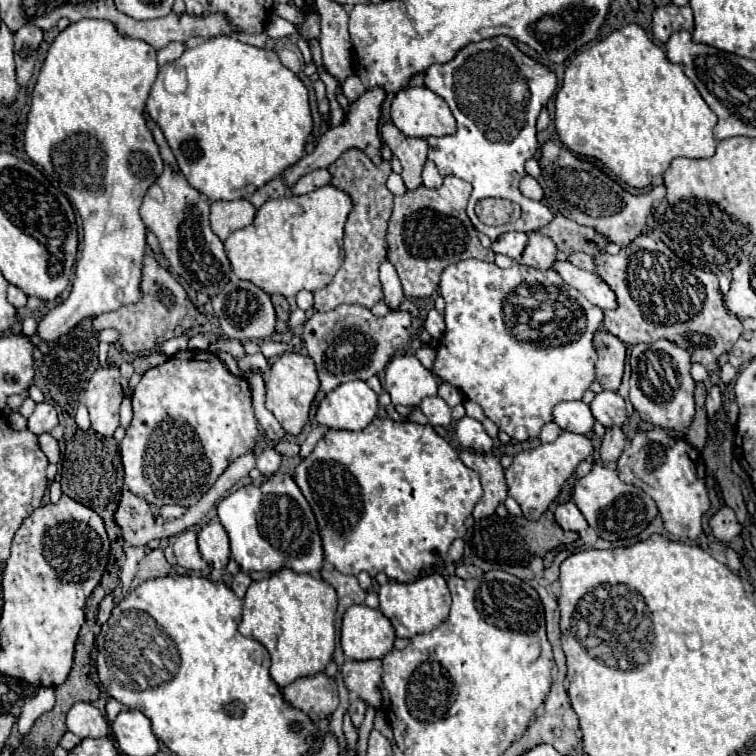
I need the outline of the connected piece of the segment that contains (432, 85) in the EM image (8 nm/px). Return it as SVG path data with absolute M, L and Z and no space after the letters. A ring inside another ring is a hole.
M497 36L481 42L471 42L461 48L447 64L431 64L425 70L425 86L441 96L457 120L455 134L427 138L429 160L435 162L441 176L457 176L473 186L467 216L473 226L495 240L507 230L537 230L551 222L553 214L543 202L529 200L519 192L519 180L525 176L523 164L535 156L539 142L535 122L541 108L557 88L555 72L525 56L511 38ZM481 198L507 198L521 206L521 216L513 224L487 228L475 216L475 202Z

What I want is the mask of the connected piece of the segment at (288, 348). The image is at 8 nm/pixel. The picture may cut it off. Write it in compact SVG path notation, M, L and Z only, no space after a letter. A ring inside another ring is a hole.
M261 340L259 341L259 346L261 352L266 358L273 357L279 355L284 352L301 352L302 346L297 345L293 346L291 344L285 344L280 342L274 342L270 340Z

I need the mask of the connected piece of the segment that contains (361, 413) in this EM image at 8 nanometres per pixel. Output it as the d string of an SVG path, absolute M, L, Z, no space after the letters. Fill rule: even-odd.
M351 380L329 392L315 414L317 424L333 430L365 430L377 416L377 394L363 382Z

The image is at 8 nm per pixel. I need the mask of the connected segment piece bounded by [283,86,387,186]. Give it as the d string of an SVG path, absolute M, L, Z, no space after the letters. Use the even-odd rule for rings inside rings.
M375 86L375 88L367 90L363 96L359 96L355 102L351 102L349 108L345 110L345 120L343 120L339 126L329 128L329 130L321 136L319 144L315 146L315 150L313 150L311 154L303 156L295 166L291 166L289 170L283 172L287 186L291 186L299 176L303 176L303 174L307 174L307 172L311 172L311 170L327 168L331 162L335 162L343 152L347 152L347 150L351 150L351 148L357 148L357 150L365 152L365 154L373 160L373 164L379 166L379 164L381 164L381 154L379 154L379 150L381 150L381 138L379 138L377 124L379 124L379 118L381 118L381 106L383 106L385 98L387 98L387 92L385 92L381 86Z

